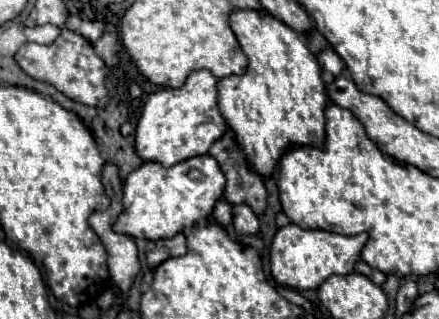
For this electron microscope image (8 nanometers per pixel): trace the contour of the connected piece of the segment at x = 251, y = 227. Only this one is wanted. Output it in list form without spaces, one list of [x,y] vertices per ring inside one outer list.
[[[232,206],[232,224],[238,236],[252,236],[258,232],[258,218],[248,206]]]

